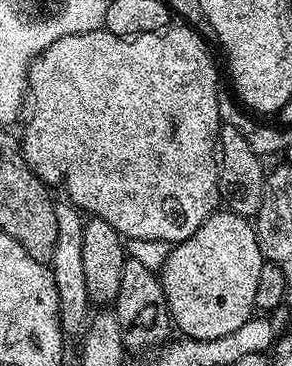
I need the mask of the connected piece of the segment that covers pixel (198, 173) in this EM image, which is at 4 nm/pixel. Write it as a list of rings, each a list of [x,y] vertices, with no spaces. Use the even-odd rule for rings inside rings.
[[[171,26],[164,32],[144,34],[143,36],[117,36],[105,30],[96,32],[74,32],[71,36],[61,36],[52,46],[48,46],[30,63],[28,77],[28,115],[26,125],[20,131],[22,153],[33,170],[43,182],[58,180],[66,187],[65,195],[75,208],[90,216],[99,216],[108,222],[127,241],[160,240],[167,246],[179,244],[192,234],[219,207],[220,189],[218,170],[218,72],[214,69],[214,60],[206,49],[207,41],[193,27]]]

